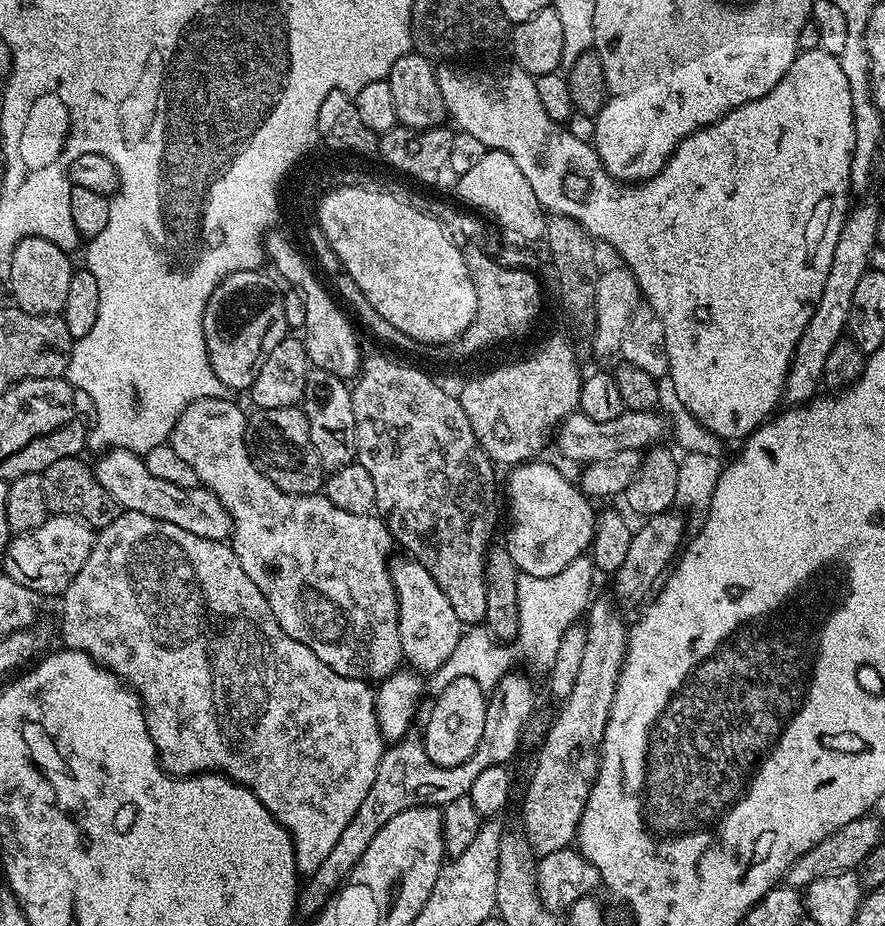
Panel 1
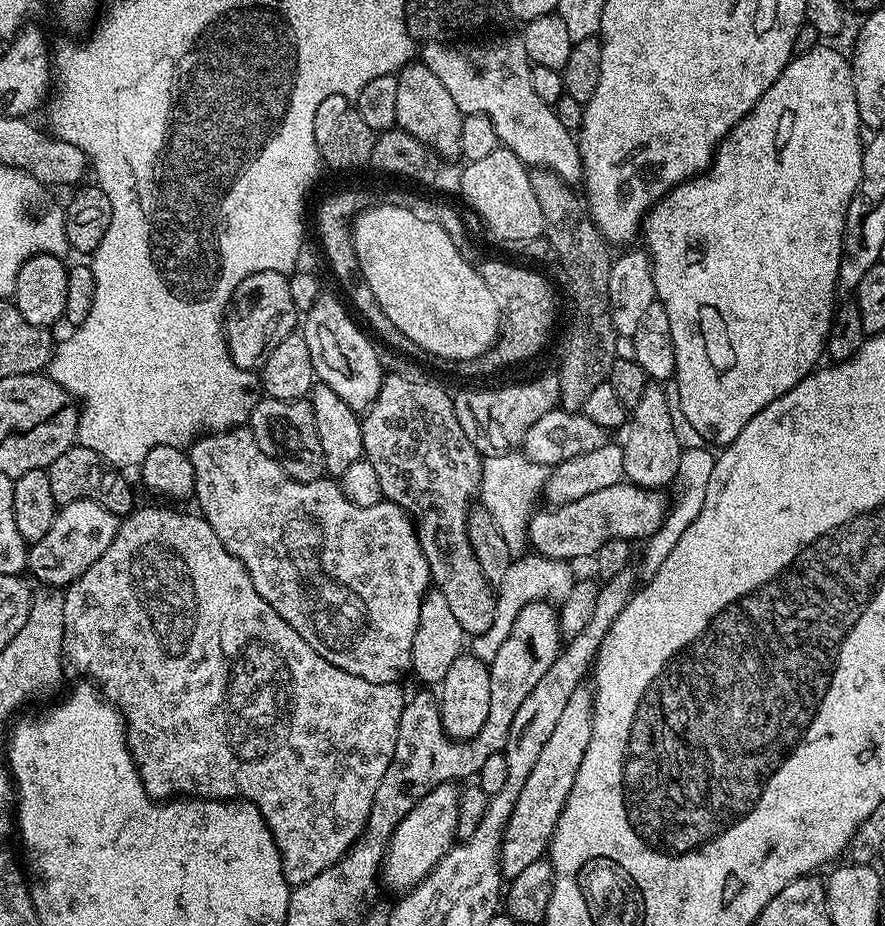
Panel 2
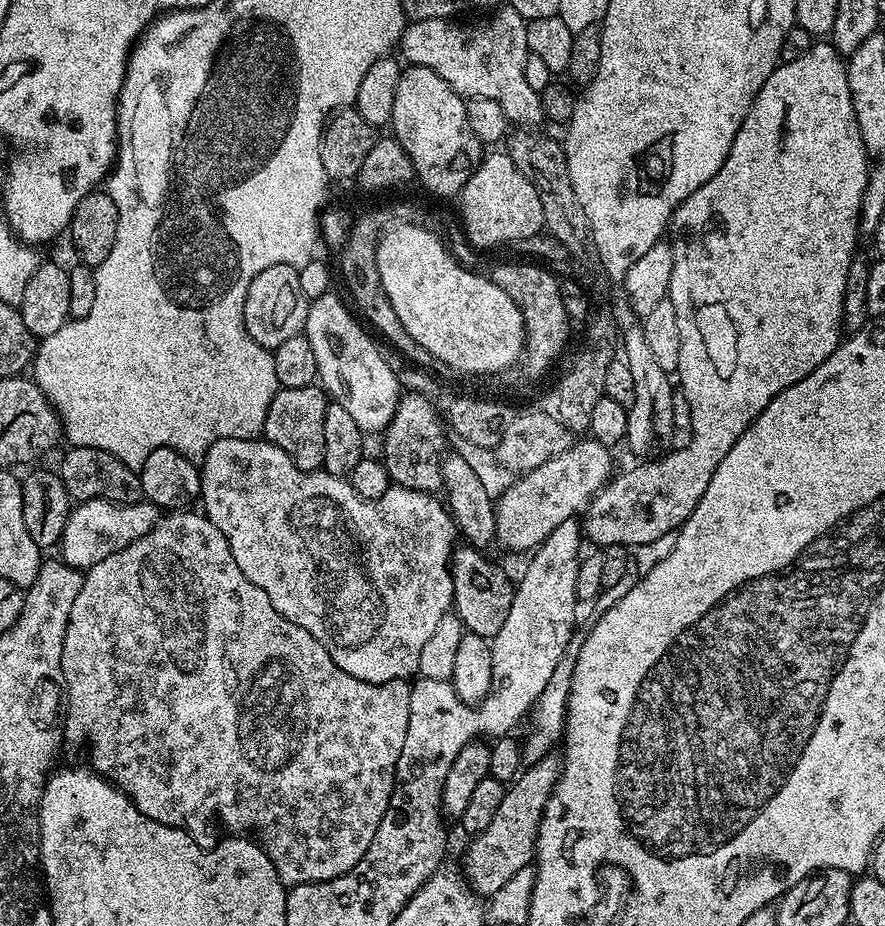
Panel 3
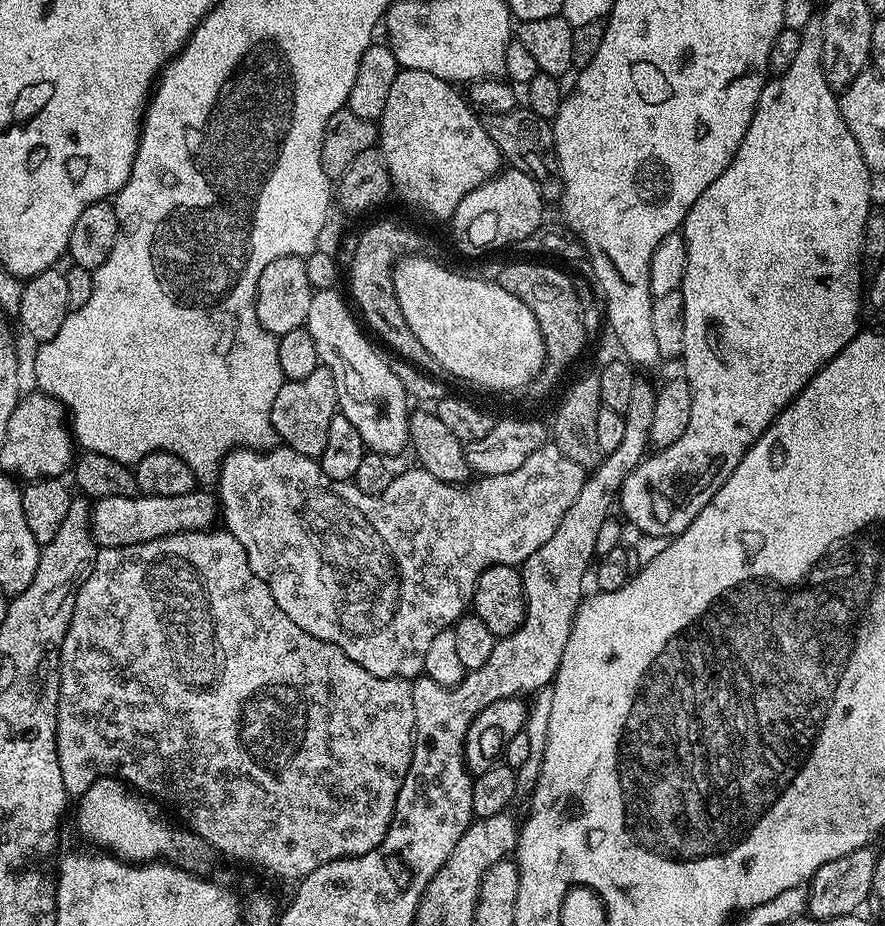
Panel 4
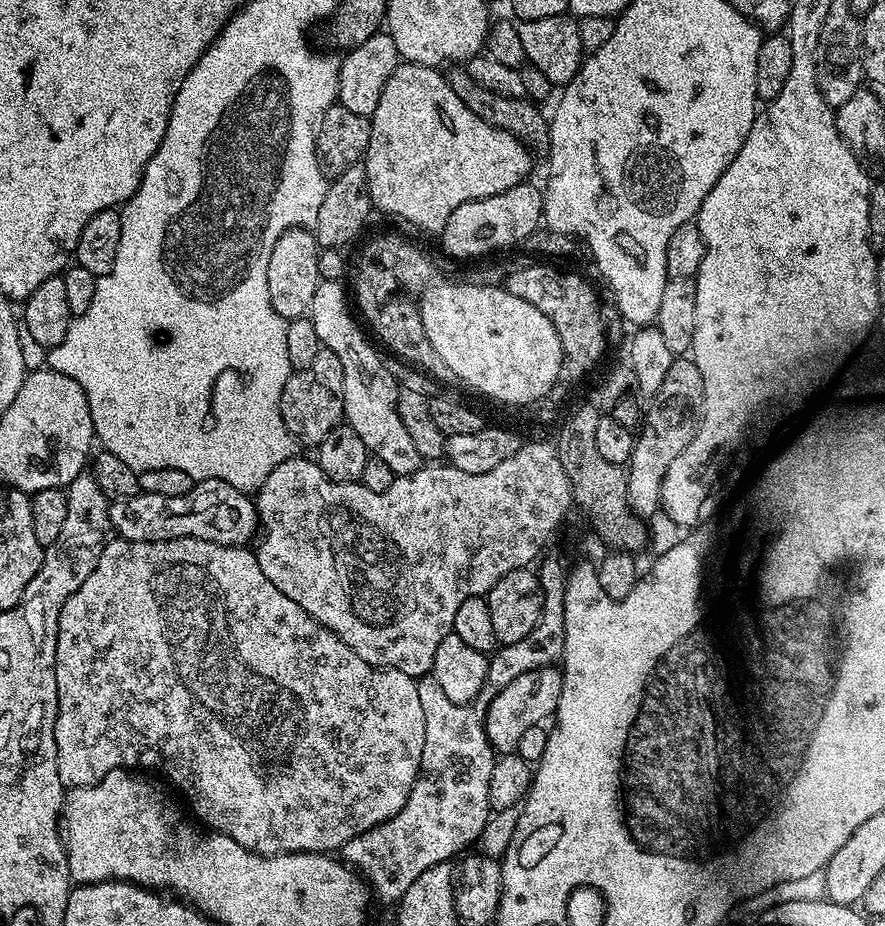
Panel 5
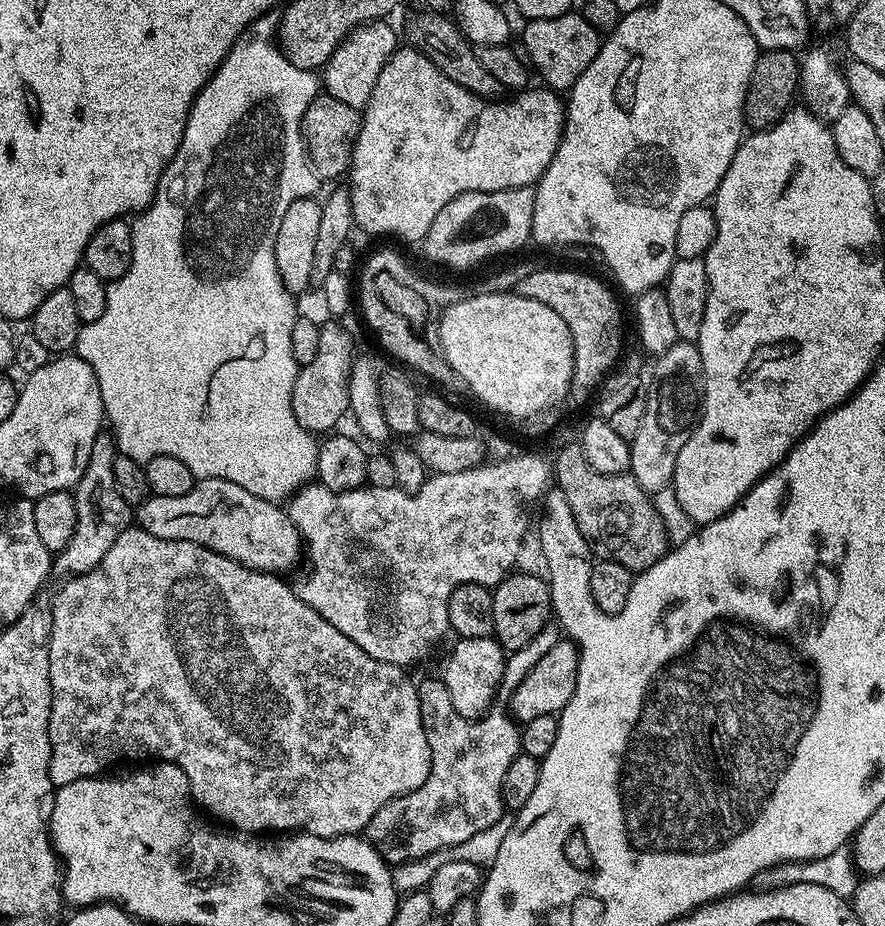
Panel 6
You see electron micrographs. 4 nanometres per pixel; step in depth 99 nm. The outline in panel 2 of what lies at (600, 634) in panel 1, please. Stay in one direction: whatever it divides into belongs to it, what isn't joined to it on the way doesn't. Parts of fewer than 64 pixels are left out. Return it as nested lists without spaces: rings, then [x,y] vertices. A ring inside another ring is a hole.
[[[587,683],[579,684],[570,694],[558,723],[554,726],[554,734],[542,749],[534,770],[530,770],[530,778],[522,794],[518,797],[518,806],[514,806],[514,814],[510,814],[510,822],[506,822],[506,830],[502,838],[500,854],[502,872],[511,878],[522,874],[526,866],[545,859],[552,835],[558,826],[558,818],[570,798],[570,790],[574,786],[574,778],[578,778],[578,766],[582,766],[582,758],[586,754],[586,746],[590,746],[592,733],[592,694],[593,689]]]

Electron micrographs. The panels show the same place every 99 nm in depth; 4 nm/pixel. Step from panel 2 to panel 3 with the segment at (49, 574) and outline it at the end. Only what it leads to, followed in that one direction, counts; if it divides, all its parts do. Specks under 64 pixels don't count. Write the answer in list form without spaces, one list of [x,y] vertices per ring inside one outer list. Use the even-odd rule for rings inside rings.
[[[86,500],[77,503],[69,511],[66,530],[62,530],[62,538],[58,545],[59,559],[72,568],[87,570],[102,562],[102,558],[110,558],[110,554],[118,554],[126,546],[138,542],[160,521],[161,509],[154,504],[115,504],[109,500]]]

